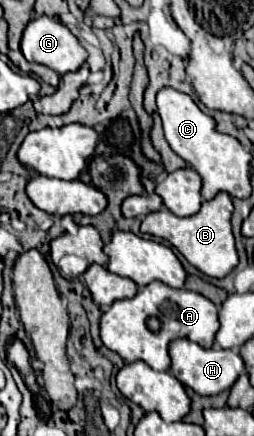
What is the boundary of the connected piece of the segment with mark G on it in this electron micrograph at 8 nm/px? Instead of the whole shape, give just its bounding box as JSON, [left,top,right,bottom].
[21,18,87,74]

